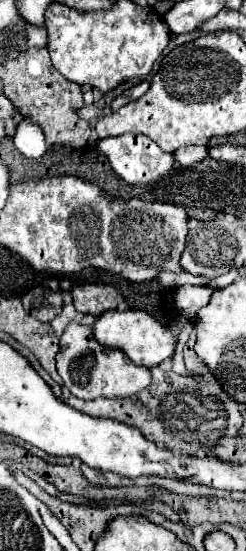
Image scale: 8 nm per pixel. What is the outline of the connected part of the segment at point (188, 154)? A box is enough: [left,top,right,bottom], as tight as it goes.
[175,146,209,166]

